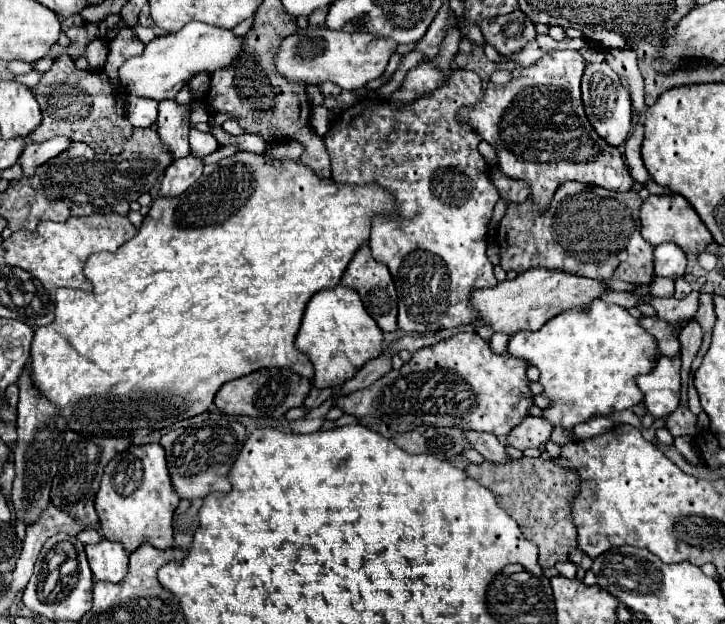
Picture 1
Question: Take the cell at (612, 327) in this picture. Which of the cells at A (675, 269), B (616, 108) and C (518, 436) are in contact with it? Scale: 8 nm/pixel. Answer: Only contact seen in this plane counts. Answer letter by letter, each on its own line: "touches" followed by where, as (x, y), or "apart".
A: apart
B: apart
C: touches (548, 421)

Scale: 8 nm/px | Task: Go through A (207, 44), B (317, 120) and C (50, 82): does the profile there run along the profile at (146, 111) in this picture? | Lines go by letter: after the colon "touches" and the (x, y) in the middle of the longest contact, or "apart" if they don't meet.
A: touches (144, 96)
B: apart
C: touches (125, 113)

